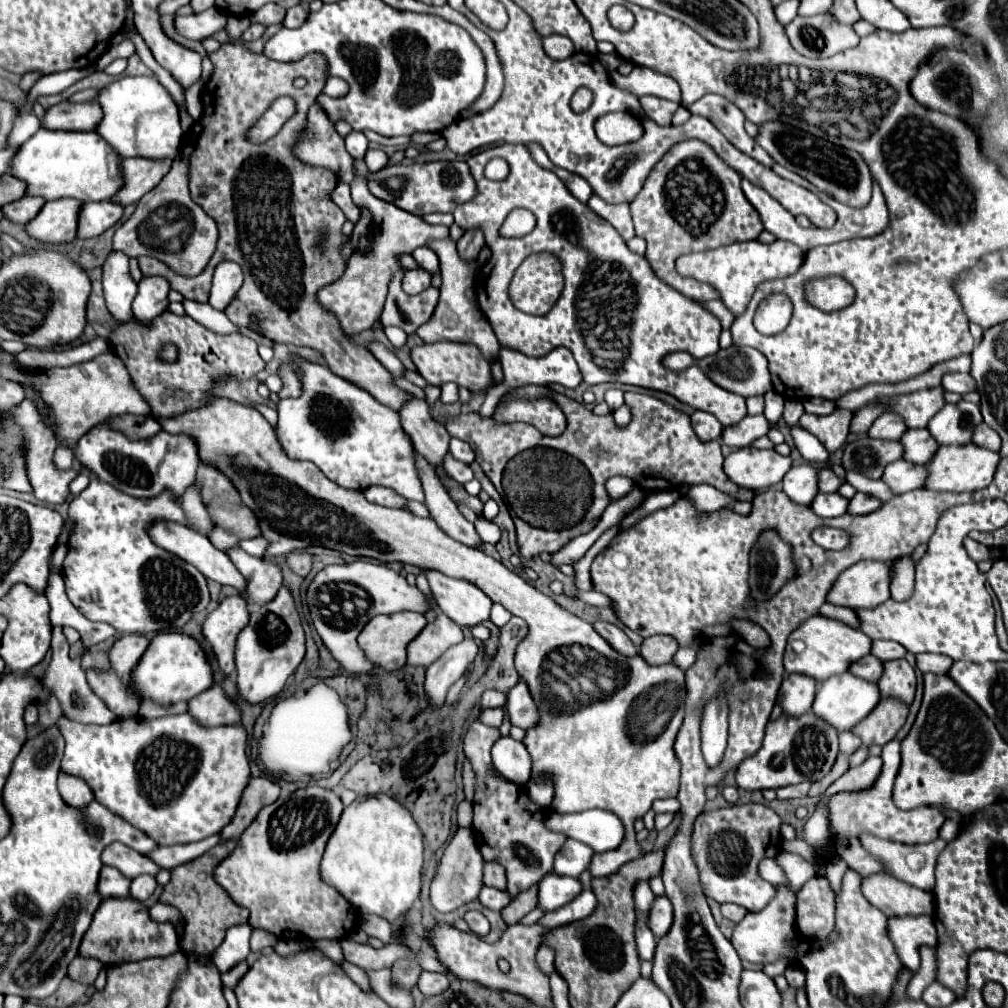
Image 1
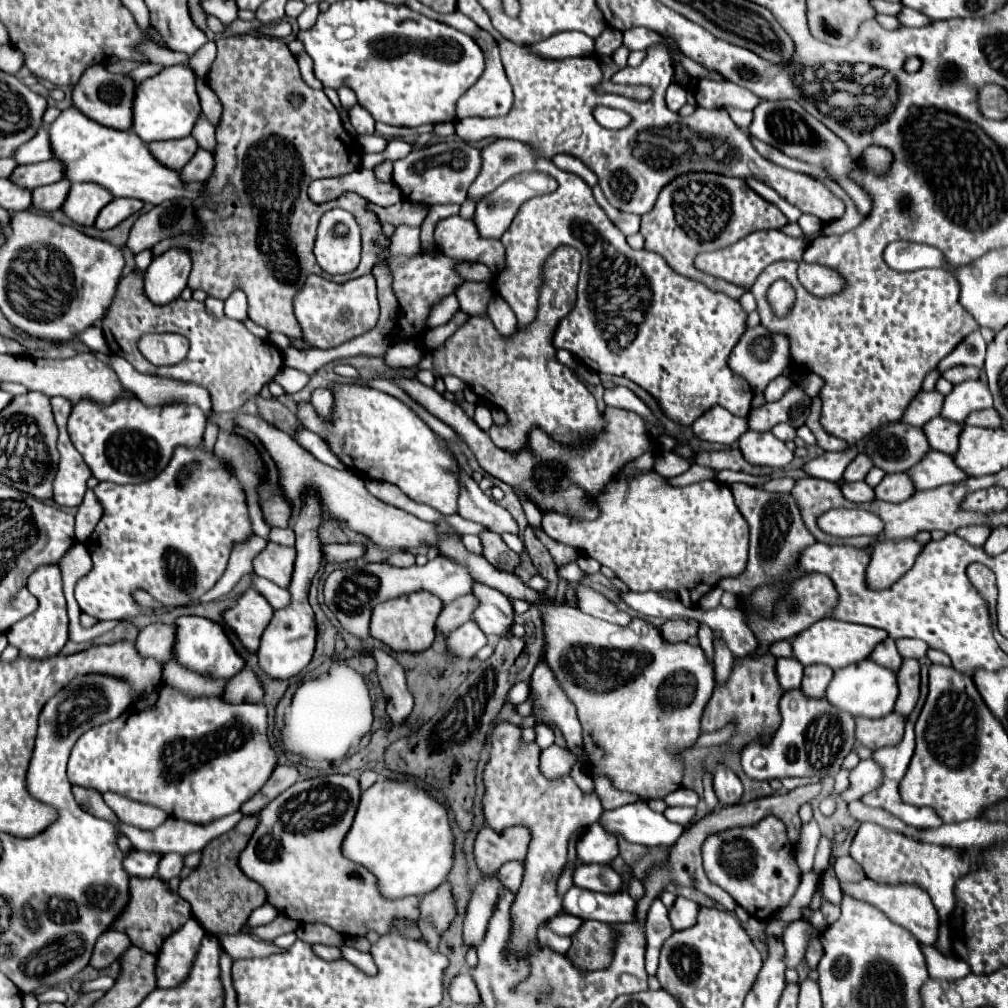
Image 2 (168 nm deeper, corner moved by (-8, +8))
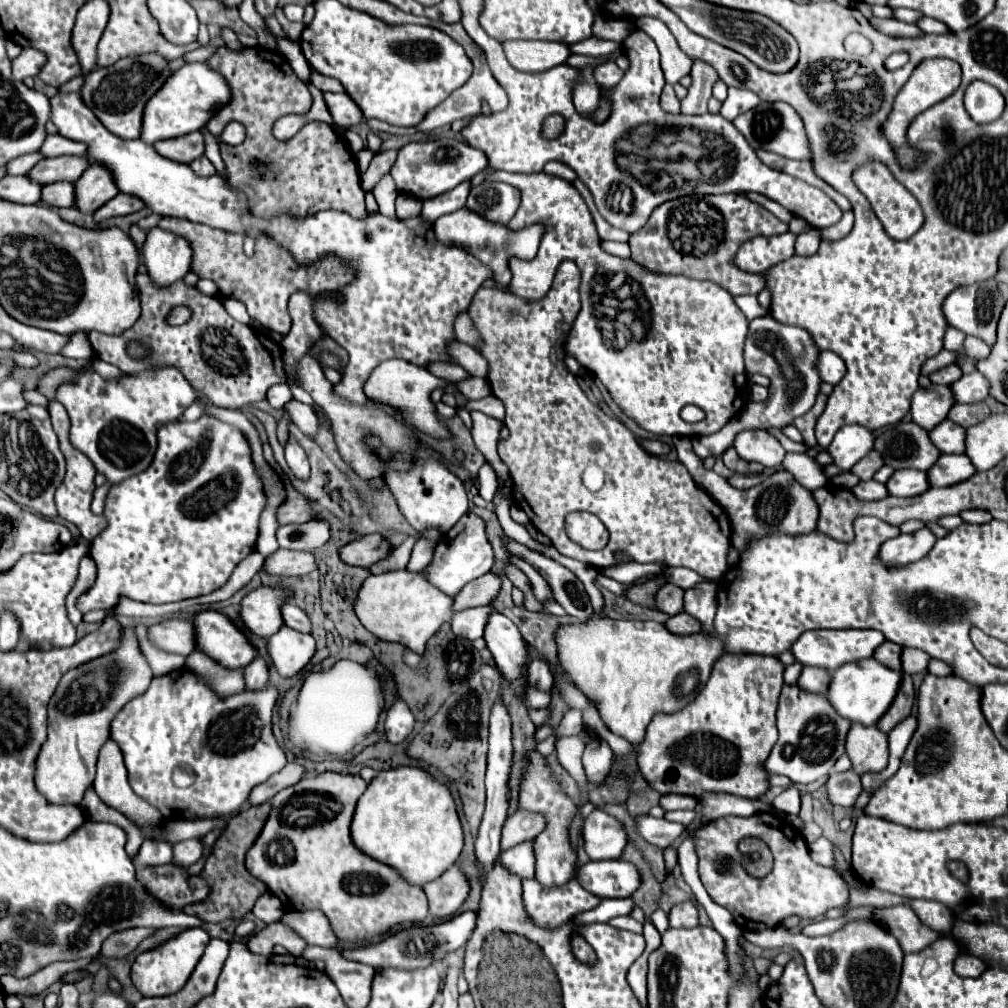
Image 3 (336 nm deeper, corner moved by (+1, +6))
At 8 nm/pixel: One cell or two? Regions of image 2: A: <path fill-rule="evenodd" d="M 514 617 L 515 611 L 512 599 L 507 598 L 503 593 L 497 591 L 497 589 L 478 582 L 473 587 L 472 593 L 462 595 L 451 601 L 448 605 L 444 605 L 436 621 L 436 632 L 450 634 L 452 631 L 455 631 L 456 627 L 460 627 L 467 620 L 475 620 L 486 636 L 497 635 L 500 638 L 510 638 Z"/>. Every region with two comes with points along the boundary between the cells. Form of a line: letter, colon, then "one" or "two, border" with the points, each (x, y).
A: two, border (472, 591), (477, 597), (478, 602), (473, 611), (472, 619)

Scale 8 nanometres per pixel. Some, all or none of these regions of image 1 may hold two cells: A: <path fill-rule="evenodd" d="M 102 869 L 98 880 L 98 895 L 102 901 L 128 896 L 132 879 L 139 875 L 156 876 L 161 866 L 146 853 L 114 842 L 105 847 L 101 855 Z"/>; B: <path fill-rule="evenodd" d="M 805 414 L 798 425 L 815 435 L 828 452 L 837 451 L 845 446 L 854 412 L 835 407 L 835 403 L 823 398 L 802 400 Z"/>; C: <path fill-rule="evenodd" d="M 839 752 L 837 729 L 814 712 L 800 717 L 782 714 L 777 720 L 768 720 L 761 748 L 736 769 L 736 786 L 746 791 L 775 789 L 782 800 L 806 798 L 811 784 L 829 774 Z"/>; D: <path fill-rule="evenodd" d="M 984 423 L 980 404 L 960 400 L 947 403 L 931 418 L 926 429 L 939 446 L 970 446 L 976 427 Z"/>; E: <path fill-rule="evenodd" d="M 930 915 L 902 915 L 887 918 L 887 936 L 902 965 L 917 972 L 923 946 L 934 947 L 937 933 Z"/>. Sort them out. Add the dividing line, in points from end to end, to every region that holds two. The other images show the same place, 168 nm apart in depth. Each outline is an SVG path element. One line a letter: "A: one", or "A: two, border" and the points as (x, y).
A: two, border (102, 866), (112, 866), (130, 880)
B: two, border (835, 407), (824, 415), (805, 412)
C: two, border (811, 783), (807, 780), (796, 784), (780, 786), (775, 789)
D: one
E: one

